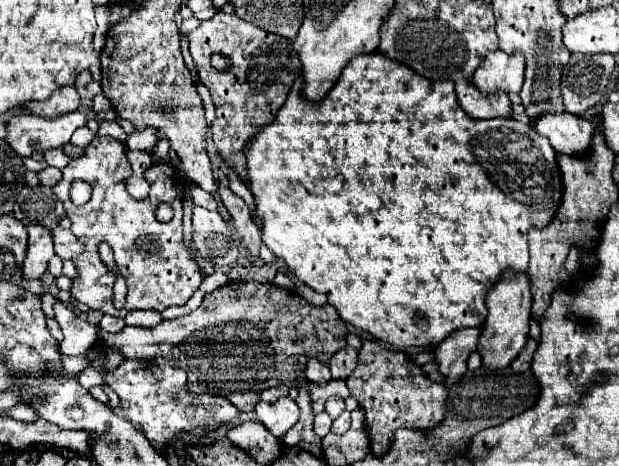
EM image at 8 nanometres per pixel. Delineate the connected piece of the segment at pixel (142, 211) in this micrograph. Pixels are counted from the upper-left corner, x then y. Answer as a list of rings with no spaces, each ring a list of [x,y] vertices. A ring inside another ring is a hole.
[[[95,136],[85,148],[85,154],[71,160],[63,168],[61,182],[53,186],[55,196],[63,202],[67,218],[71,220],[71,232],[83,244],[83,252],[75,260],[79,278],[71,286],[71,296],[93,310],[101,310],[105,314],[119,318],[123,318],[131,310],[161,312],[169,306],[185,306],[187,300],[195,294],[195,290],[203,282],[199,266],[195,264],[193,256],[189,254],[183,242],[183,192],[185,192],[183,176],[179,174],[179,170],[171,168],[169,164],[147,168],[143,178],[151,186],[149,196],[145,202],[135,202],[125,188],[125,180],[131,174],[133,172],[125,156],[125,146],[115,138]],[[73,180],[85,180],[93,186],[93,196],[83,206],[75,206],[69,198],[69,188]],[[159,202],[169,202],[171,206],[175,206],[175,216],[171,222],[163,224],[155,218]],[[103,240],[111,244],[117,268],[129,288],[127,304],[123,310],[113,308],[111,298],[113,298],[115,276],[99,260],[97,244]]]

